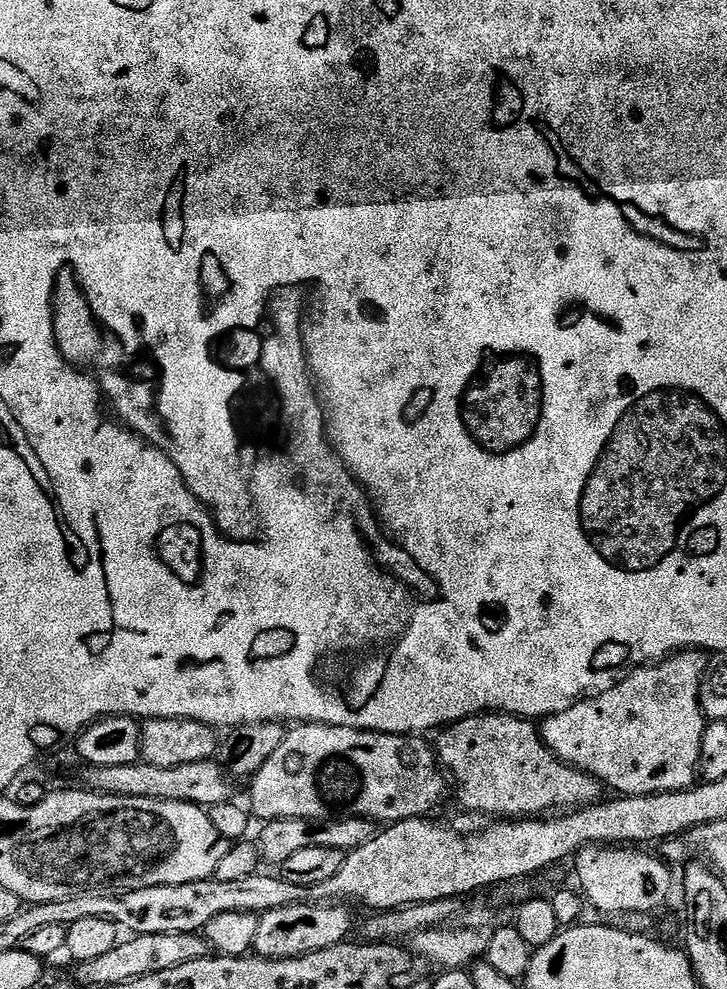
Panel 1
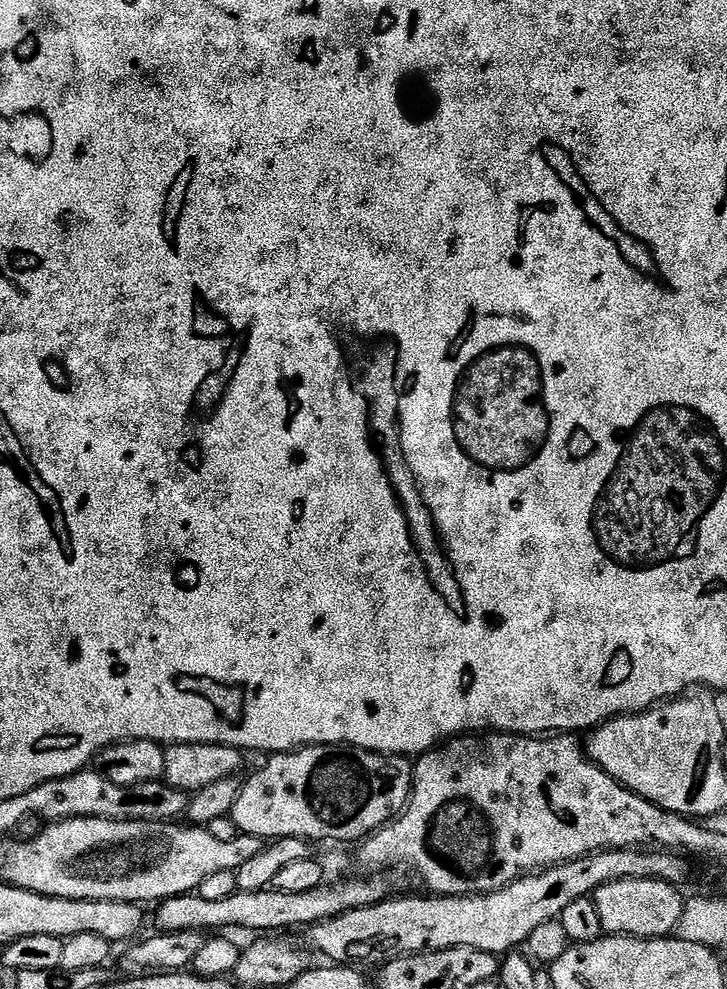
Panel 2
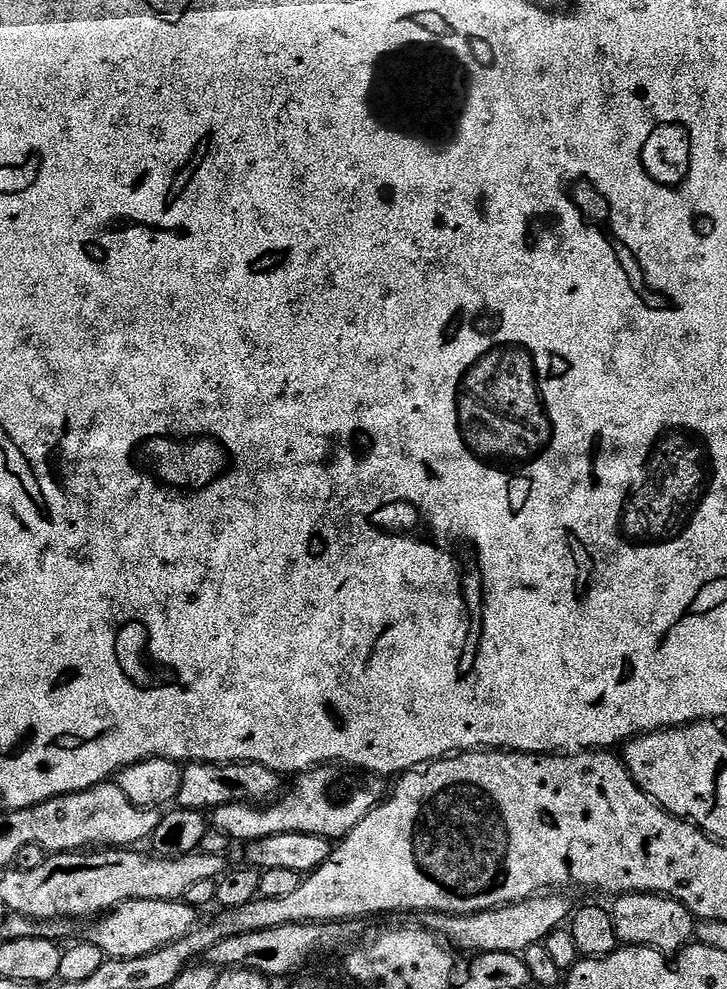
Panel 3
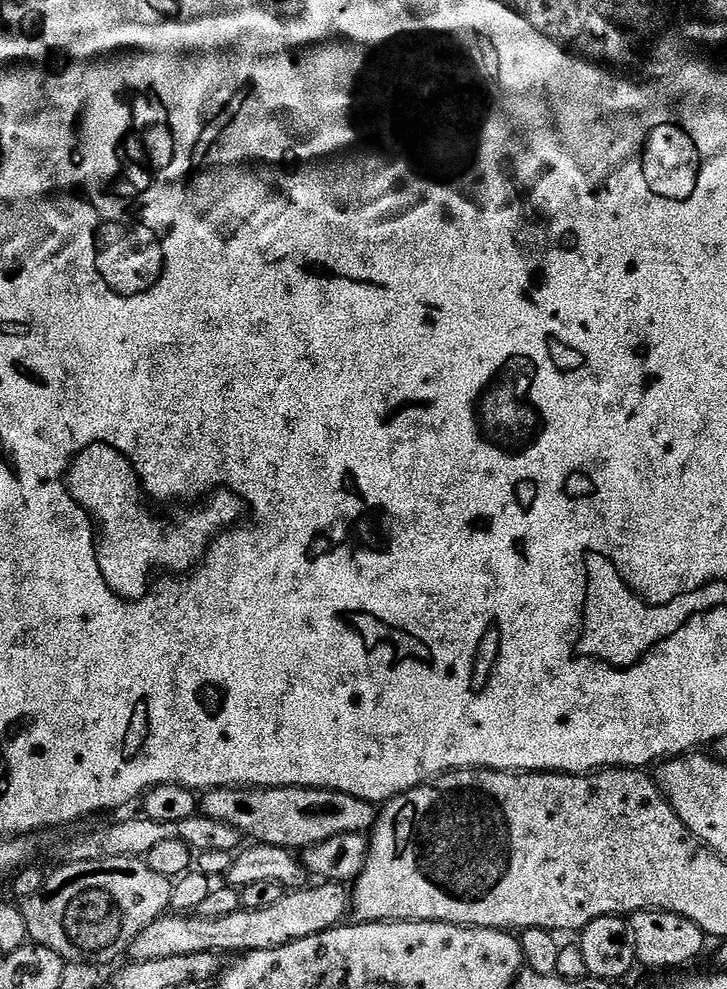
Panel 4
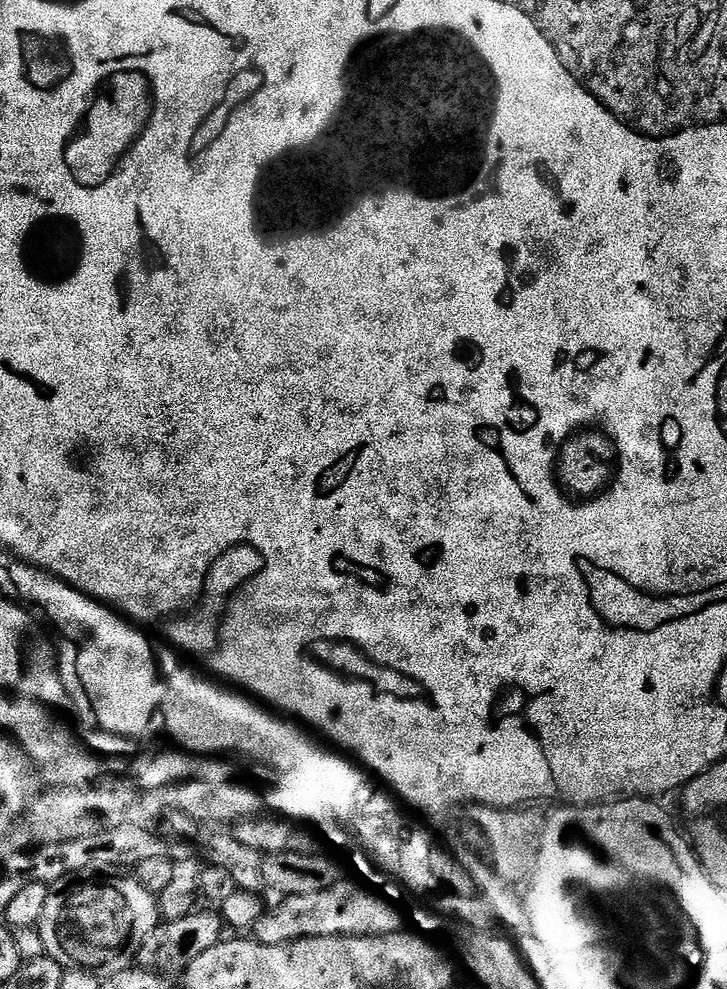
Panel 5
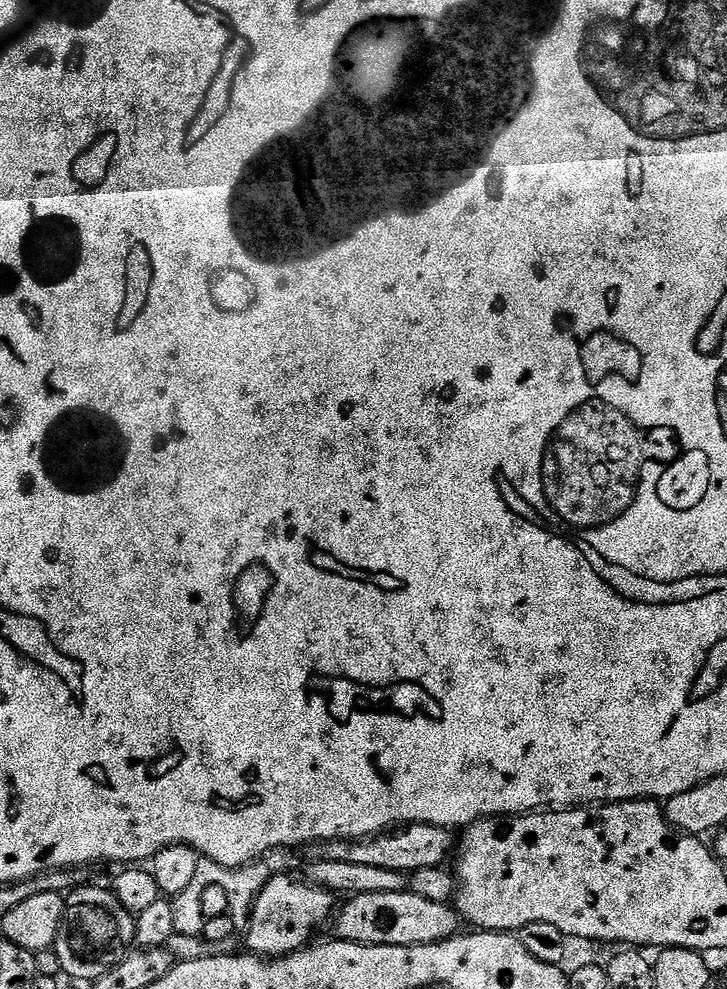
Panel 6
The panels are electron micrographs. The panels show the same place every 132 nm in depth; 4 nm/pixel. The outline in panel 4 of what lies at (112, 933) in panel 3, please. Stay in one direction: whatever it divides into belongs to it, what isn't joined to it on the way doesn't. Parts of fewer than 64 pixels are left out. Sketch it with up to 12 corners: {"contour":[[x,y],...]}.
{"contour":[[345,885],[285,891],[226,918],[165,914],[132,943],[137,964],[274,950],[343,925]]}

